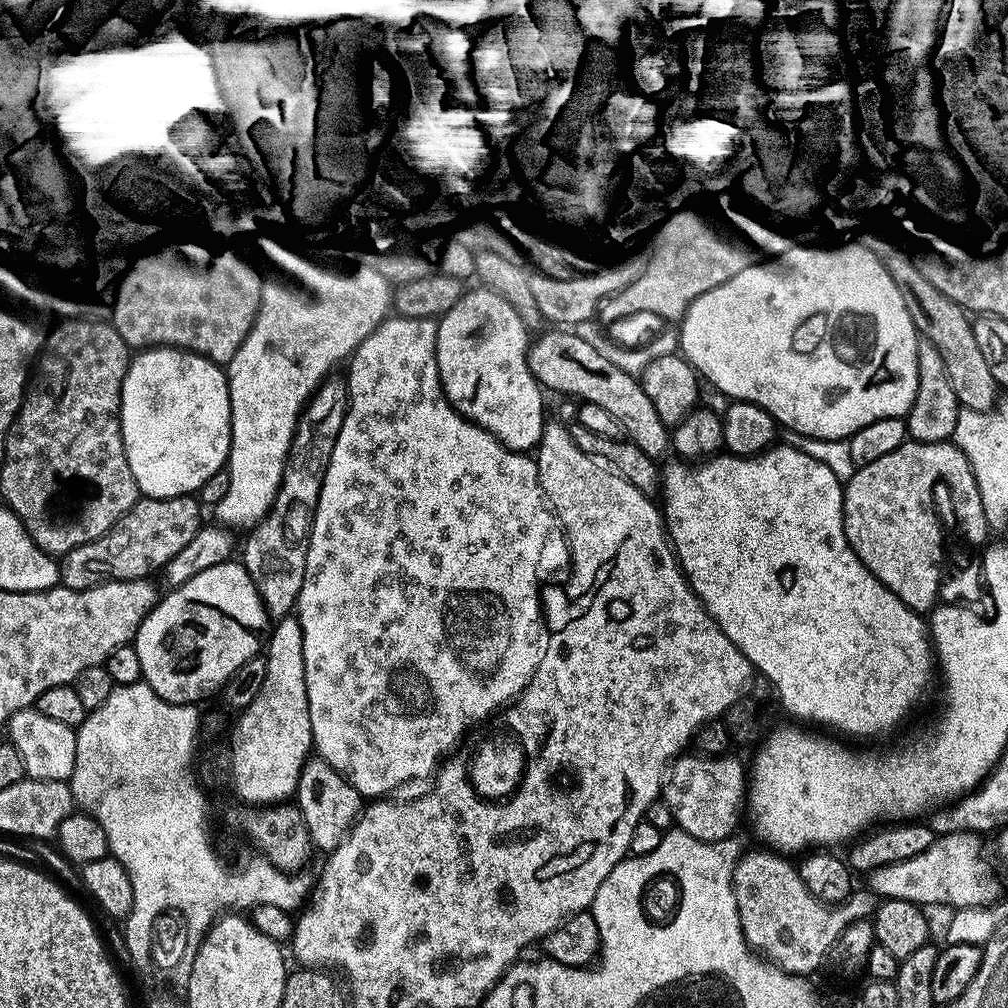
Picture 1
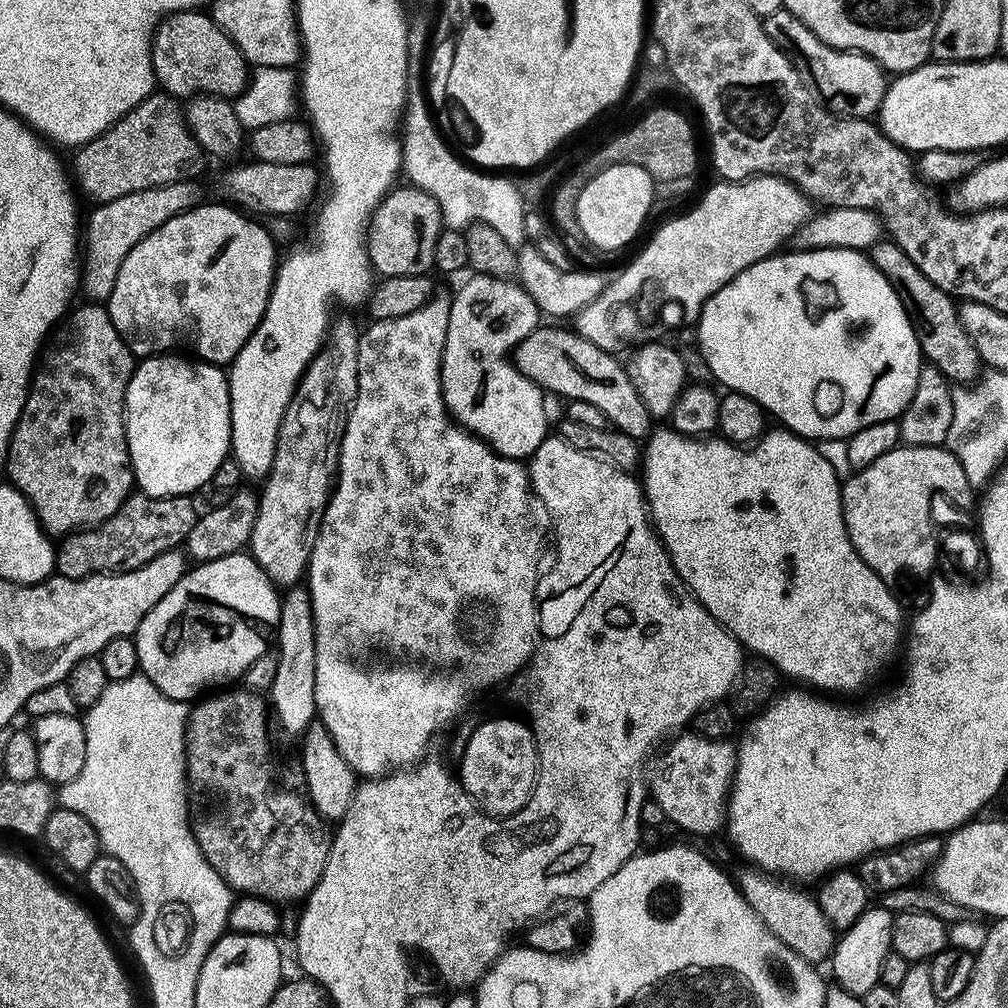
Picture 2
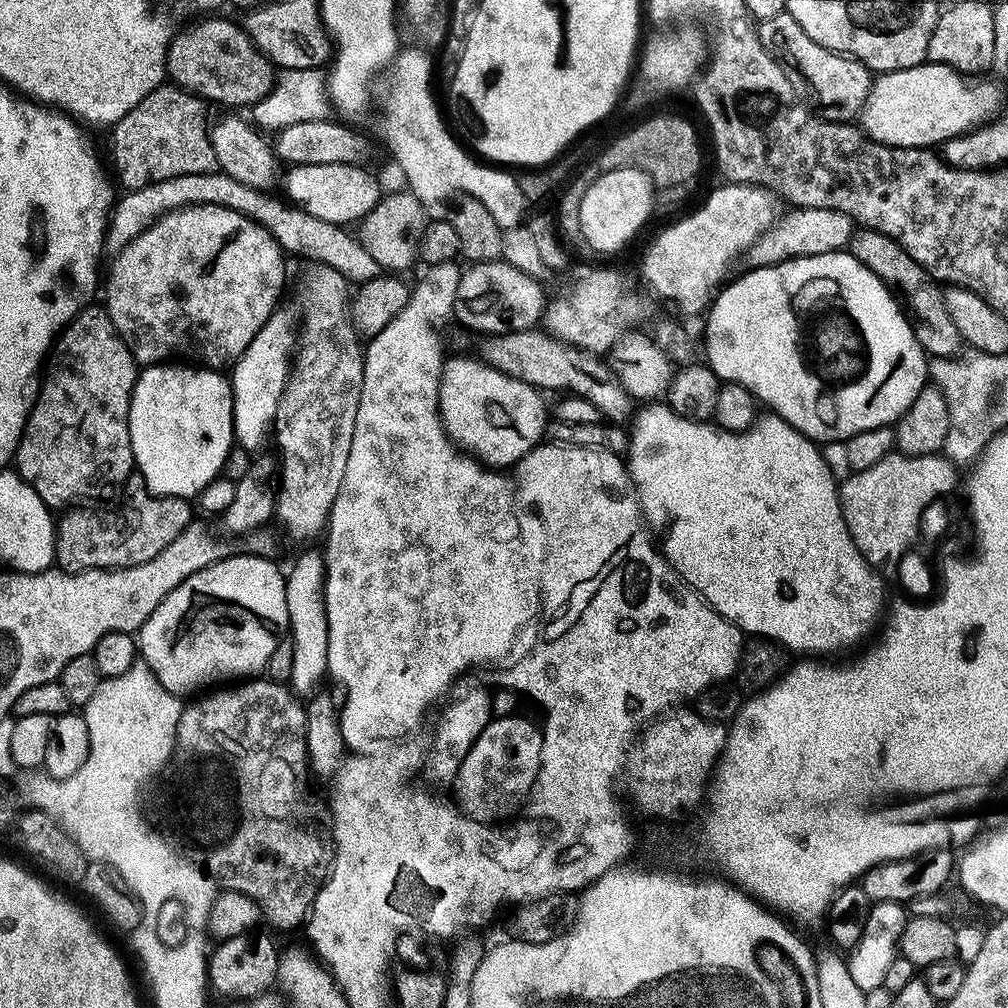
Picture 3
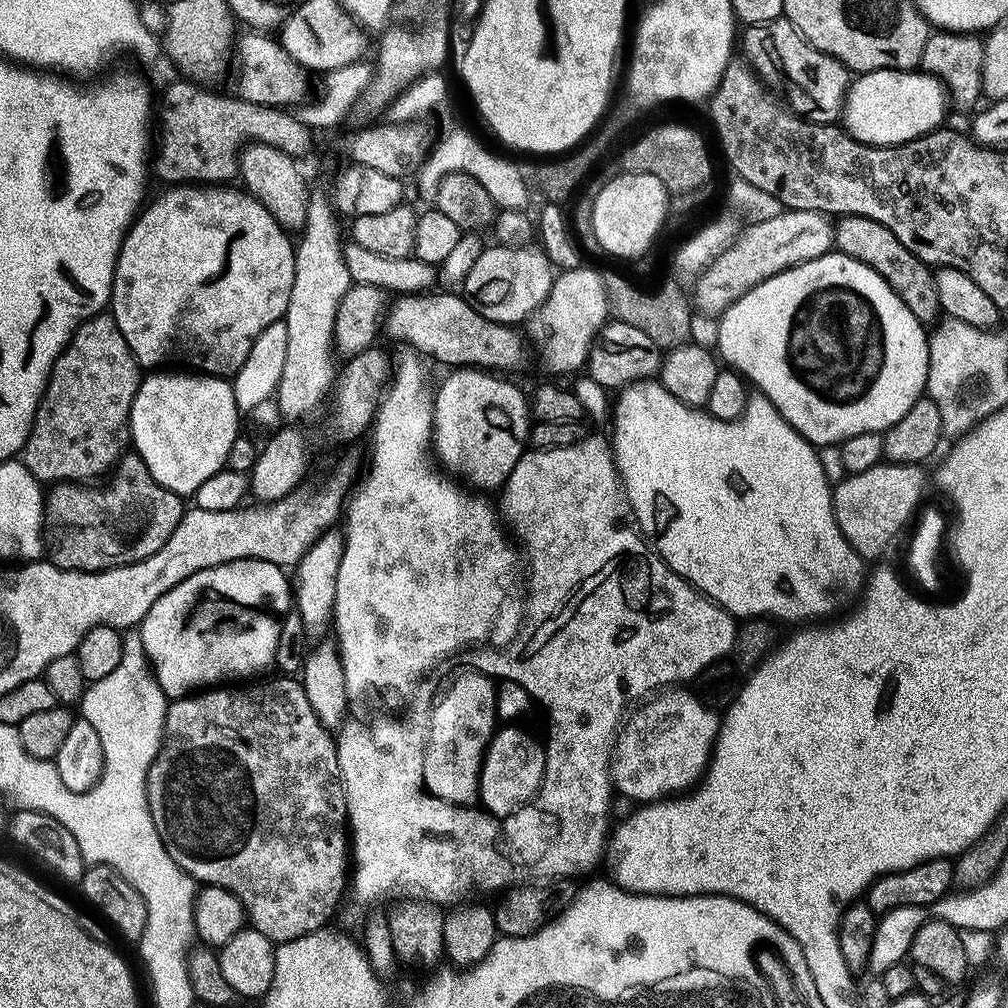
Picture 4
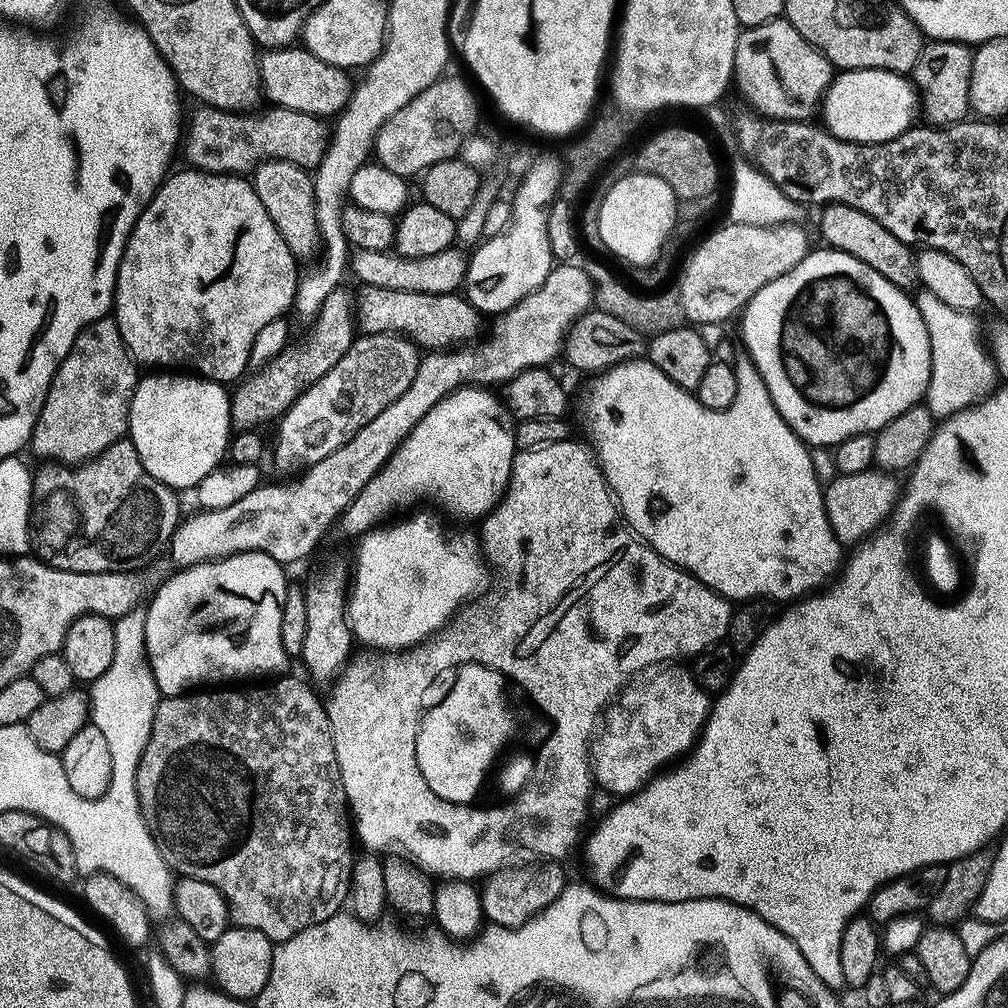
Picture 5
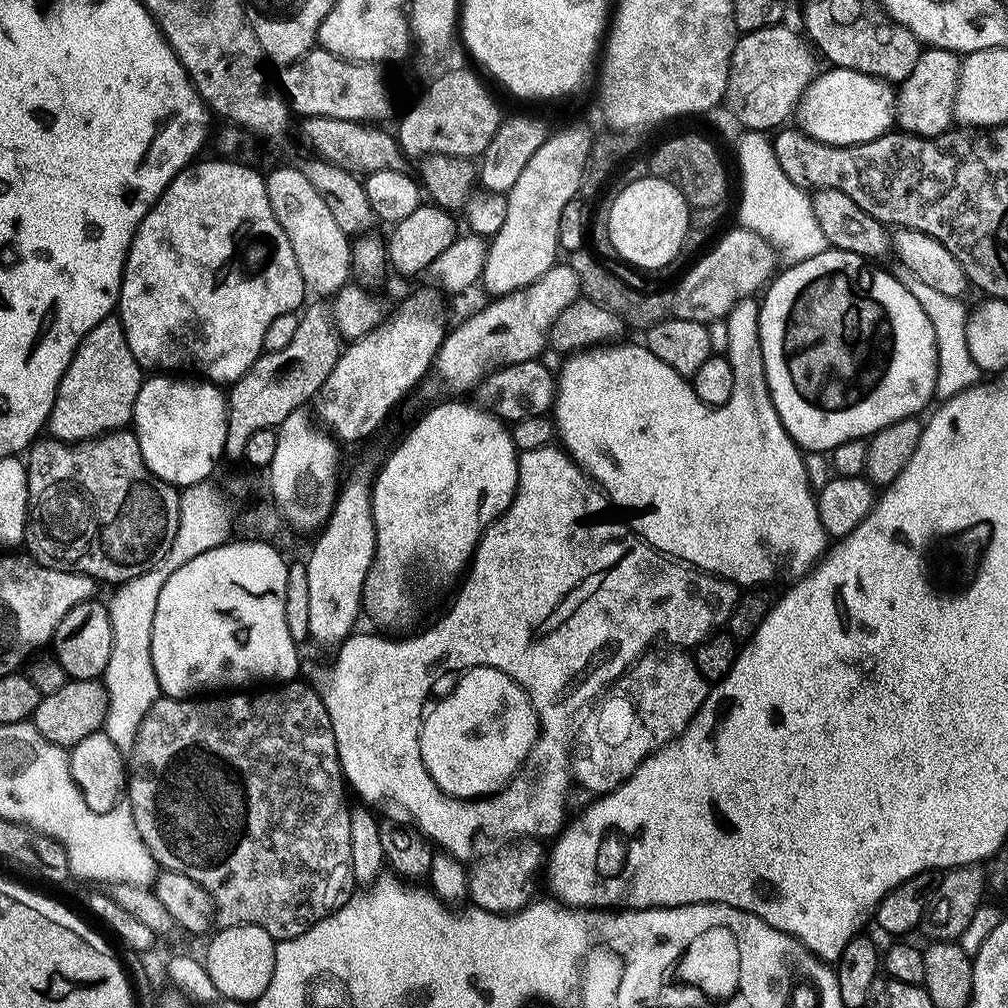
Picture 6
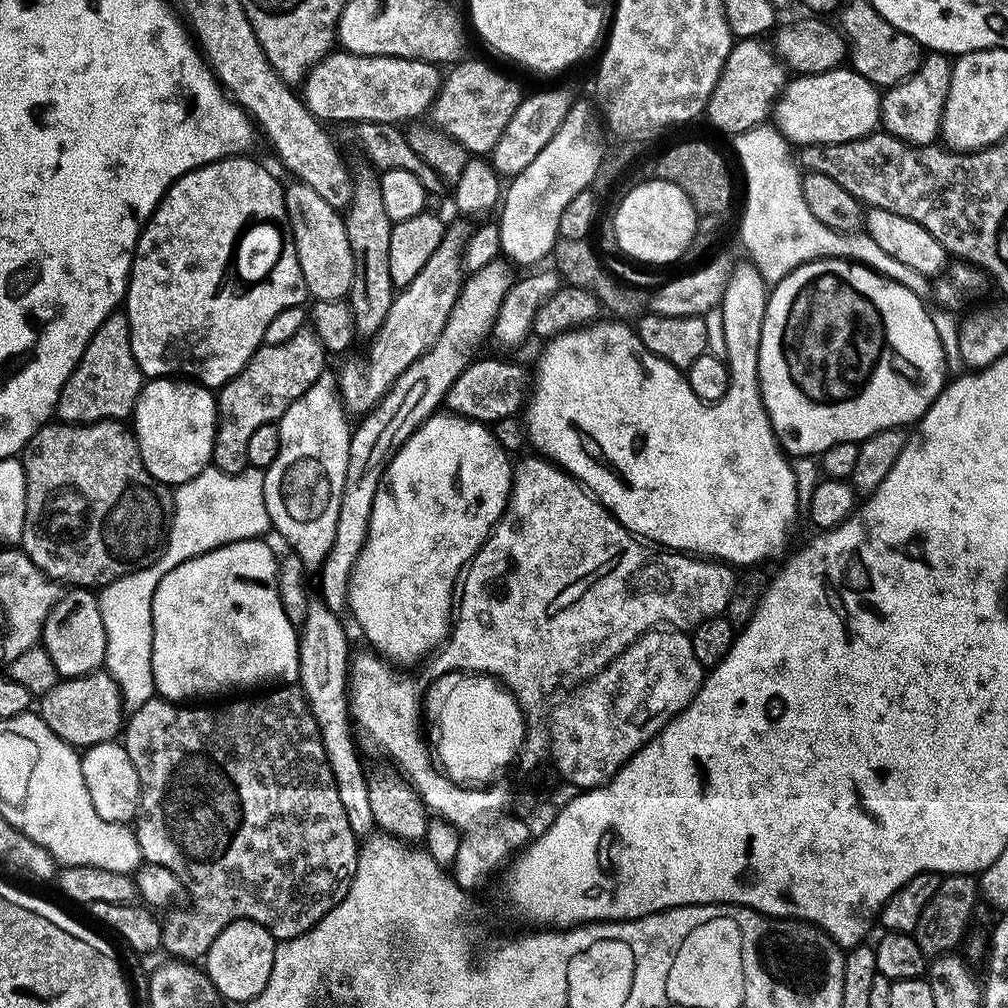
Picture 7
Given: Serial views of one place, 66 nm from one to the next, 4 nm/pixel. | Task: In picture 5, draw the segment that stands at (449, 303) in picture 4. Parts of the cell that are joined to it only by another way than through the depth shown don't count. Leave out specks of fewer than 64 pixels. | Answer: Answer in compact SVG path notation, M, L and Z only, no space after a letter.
M363 285L354 296L356 326L361 333L403 334L424 350L459 349L480 332L481 313L463 295L418 294L406 290L382 290L382 286Z

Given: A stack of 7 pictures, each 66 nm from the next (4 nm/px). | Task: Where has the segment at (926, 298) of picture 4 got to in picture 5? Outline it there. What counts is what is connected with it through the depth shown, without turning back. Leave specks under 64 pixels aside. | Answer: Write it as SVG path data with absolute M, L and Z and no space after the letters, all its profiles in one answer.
M825 204L819 209L820 212L820 236L825 245L837 248L840 252L850 254L858 258L858 262L866 262L882 278L886 278L894 286L905 290L917 287L916 260L914 252L909 245L903 244L882 222L870 218L870 214L862 214L862 210L854 210L854 206L845 204Z

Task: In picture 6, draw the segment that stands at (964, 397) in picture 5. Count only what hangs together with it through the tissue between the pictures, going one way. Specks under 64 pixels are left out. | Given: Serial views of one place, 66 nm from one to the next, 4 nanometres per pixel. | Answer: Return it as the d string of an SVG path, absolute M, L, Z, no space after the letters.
M897 265L894 270L896 280L902 282L906 290L917 299L924 309L931 326L934 328L935 348L938 354L938 374L936 375L936 396L945 400L964 389L979 383L982 373L976 363L970 358L966 345L966 322L968 321L968 308L959 297L939 293L926 282L919 281L913 272L904 265Z

